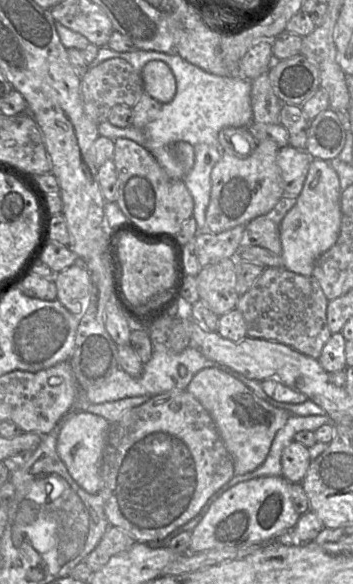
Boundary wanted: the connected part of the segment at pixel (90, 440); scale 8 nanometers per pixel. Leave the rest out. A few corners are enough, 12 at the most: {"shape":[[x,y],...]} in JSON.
{"shape":[[86,411],[60,421],[56,450],[73,480],[102,488],[110,422]]}

